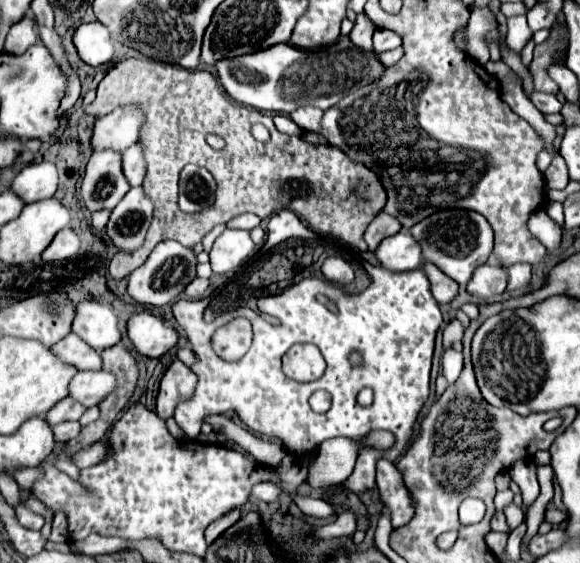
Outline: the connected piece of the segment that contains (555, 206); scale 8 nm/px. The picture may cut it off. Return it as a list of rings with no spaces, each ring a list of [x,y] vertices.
[[[549,202],[547,214],[549,214],[549,218],[553,218],[555,224],[563,226],[563,206],[561,206],[561,202]]]

